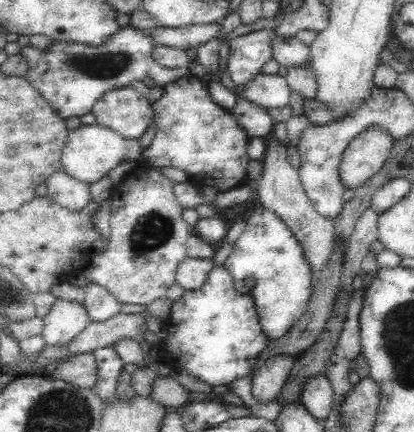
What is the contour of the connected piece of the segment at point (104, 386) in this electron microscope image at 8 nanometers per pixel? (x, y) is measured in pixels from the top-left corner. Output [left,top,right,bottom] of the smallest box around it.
[92,346,125,403]

